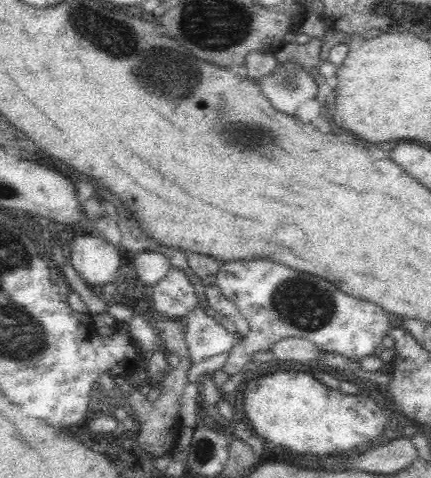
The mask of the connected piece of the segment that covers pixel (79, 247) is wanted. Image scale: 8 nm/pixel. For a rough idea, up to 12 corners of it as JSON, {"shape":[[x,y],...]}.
{"shape":[[100,237],[70,241],[69,271],[90,285],[112,283],[116,247]]}

